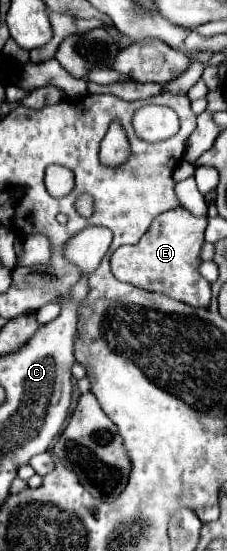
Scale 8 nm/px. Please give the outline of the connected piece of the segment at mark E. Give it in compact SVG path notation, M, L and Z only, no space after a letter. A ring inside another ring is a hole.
M176 207L158 215L156 221L152 221L148 233L136 245L124 245L112 253L110 265L114 277L134 287L164 293L166 297L184 301L192 307L208 305L210 283L196 269L200 263L206 223L208 217L192 215L186 207Z

